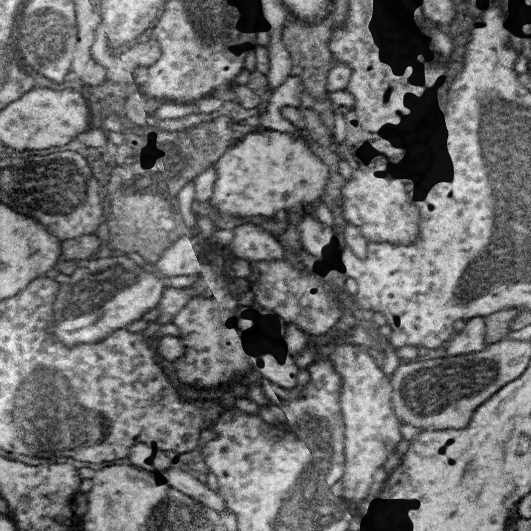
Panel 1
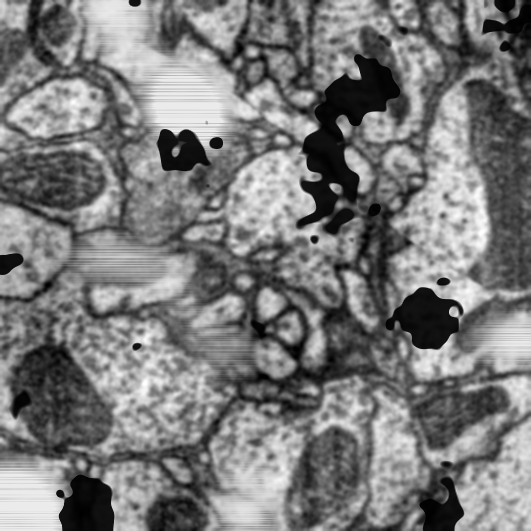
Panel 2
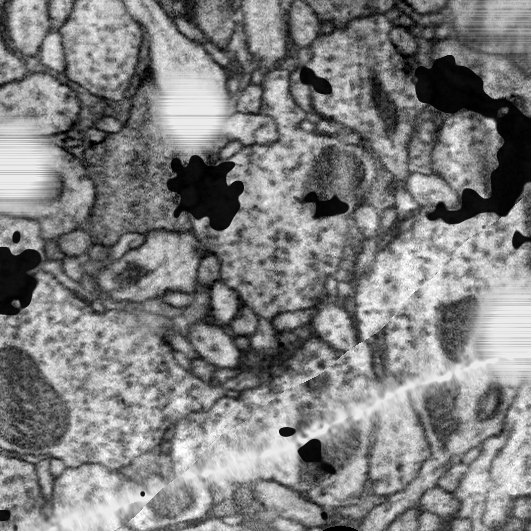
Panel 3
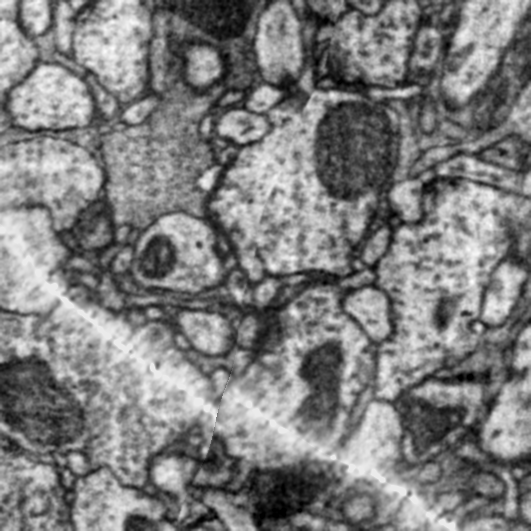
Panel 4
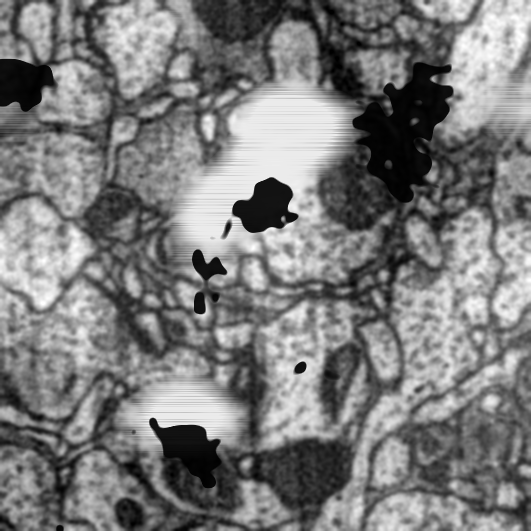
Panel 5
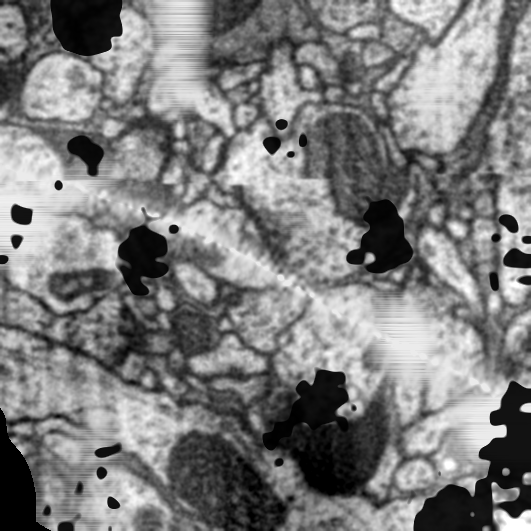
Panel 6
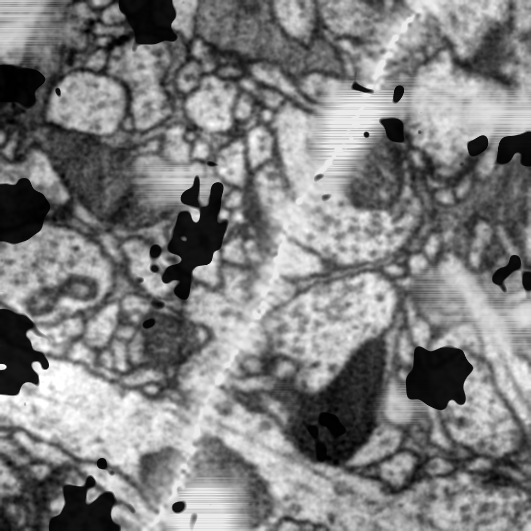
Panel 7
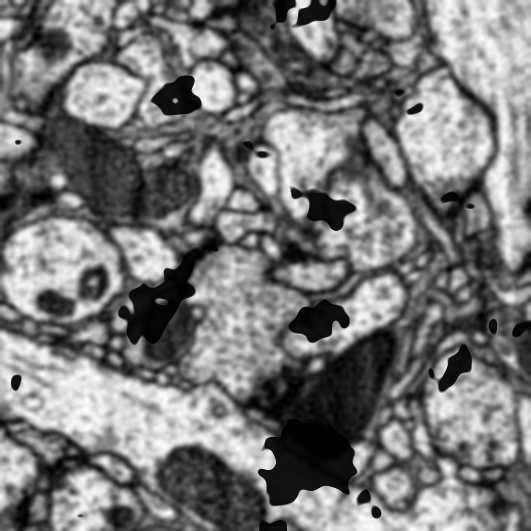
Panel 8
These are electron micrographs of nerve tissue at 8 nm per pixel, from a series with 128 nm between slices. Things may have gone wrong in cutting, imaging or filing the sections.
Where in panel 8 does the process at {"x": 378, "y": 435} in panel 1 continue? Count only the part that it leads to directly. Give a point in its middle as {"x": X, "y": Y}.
{"x": 395, "y": 486}

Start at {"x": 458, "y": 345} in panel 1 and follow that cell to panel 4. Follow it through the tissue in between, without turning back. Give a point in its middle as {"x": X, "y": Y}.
{"x": 503, "y": 298}

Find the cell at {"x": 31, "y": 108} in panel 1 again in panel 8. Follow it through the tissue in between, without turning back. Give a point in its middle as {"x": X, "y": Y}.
{"x": 105, "y": 96}

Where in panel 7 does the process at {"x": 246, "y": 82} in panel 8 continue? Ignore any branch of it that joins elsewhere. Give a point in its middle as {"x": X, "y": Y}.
{"x": 246, "y": 104}

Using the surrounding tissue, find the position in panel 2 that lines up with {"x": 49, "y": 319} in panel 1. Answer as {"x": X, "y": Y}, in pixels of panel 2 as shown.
{"x": 55, "y": 312}

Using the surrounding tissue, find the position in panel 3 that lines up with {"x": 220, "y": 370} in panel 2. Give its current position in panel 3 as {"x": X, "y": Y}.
{"x": 183, "y": 374}

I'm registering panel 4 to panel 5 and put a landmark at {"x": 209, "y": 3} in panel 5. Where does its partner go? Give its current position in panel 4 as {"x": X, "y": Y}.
{"x": 197, "y": 10}

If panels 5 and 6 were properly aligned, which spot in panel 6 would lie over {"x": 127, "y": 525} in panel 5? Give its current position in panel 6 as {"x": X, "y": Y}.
{"x": 149, "y": 529}

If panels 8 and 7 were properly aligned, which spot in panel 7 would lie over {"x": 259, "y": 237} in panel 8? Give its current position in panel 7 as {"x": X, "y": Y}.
{"x": 255, "y": 247}

